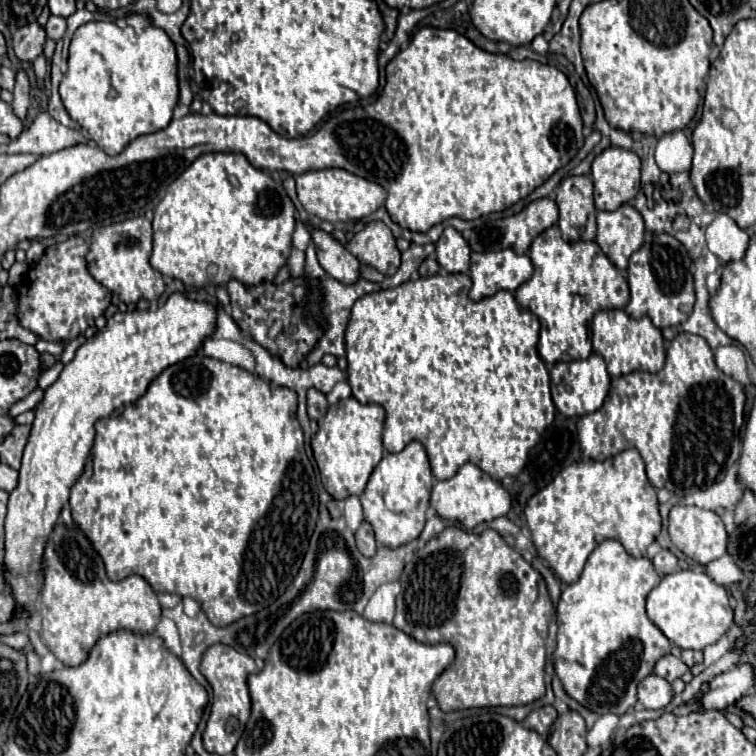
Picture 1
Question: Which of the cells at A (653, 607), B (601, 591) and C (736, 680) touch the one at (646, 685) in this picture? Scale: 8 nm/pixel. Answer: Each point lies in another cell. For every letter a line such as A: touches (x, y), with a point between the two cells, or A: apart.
A: apart
B: touches (639, 682)
C: apart

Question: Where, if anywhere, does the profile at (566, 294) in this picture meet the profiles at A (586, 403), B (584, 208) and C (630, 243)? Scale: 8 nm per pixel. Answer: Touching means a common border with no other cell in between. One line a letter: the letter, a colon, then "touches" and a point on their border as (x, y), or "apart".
A: touches (572, 360)
B: touches (570, 240)
C: touches (607, 257)

